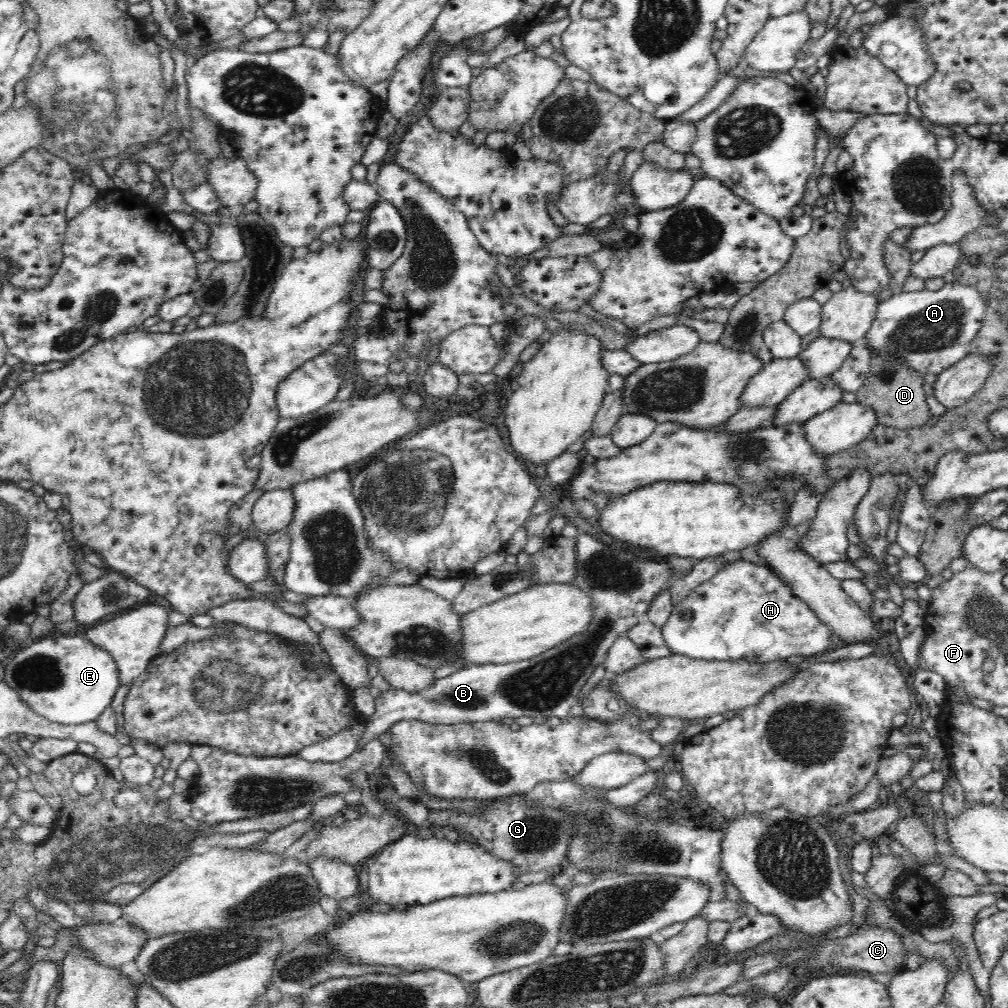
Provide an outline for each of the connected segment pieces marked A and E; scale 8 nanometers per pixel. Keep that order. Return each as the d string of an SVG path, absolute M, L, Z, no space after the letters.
M956 280L936 291L900 290L878 305L863 342L869 350L900 357L922 377L927 373L937 375L968 356L968 345L983 327L985 314L986 301L982 295Z
M58 634L53 638L44 636L35 639L32 645L12 655L5 665L3 681L20 695L20 699L26 702L32 711L60 724L84 724L95 721L108 706L111 706L121 686L116 663L109 652L98 648L82 636L70 638L64 634Z

